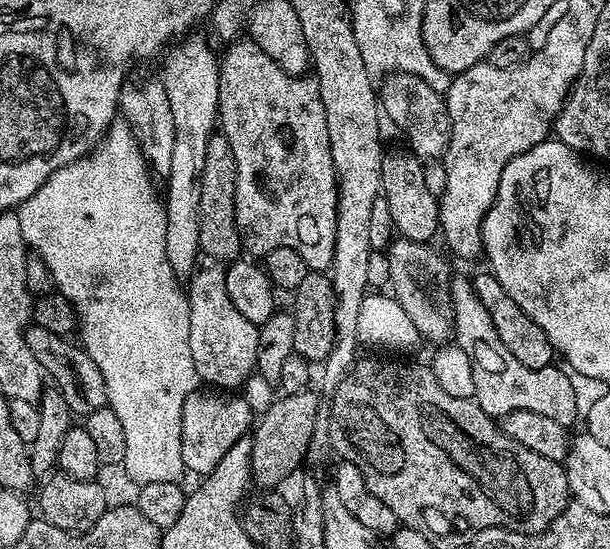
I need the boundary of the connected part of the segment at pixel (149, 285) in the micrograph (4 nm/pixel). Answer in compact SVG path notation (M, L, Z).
M115 120L114 124L106 131L106 136L98 143L98 148L93 153L73 161L71 165L65 165L48 178L37 191L26 201L18 206L16 212L20 219L20 231L24 231L26 248L31 254L34 253L42 260L44 268L50 272L50 277L54 280L53 288L61 293L63 297L70 300L70 306L74 308L77 328L82 329L80 344L86 350L92 363L100 369L100 375L106 380L106 392L108 394L108 405L114 409L120 419L124 435L129 439L135 437L146 437L146 449L136 449L130 447L124 453L124 459L120 466L132 480L135 486L141 487L148 483L172 483L181 482L182 473L187 472L184 463L184 455L180 447L180 423L182 422L182 412L184 411L184 399L188 399L190 393L199 388L200 382L198 372L192 363L192 351L188 347L188 323L190 322L190 303L183 286L176 283L176 278L172 267L168 267L166 258L166 248L164 247L164 235L166 234L166 211L163 198L154 190L154 185L150 182L152 178L151 170L148 168L146 160L142 158L140 147L136 143L134 133L125 120Z

